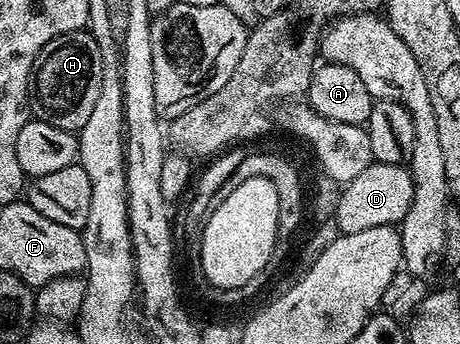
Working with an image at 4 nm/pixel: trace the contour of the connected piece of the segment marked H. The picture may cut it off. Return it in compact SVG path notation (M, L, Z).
M84 29L72 31L68 35L59 35L43 47L32 66L30 111L35 118L46 121L50 125L58 125L58 129L78 133L84 128L86 121L90 121L90 113L94 113L94 101L98 101L98 93L101 89L102 53L94 37Z

